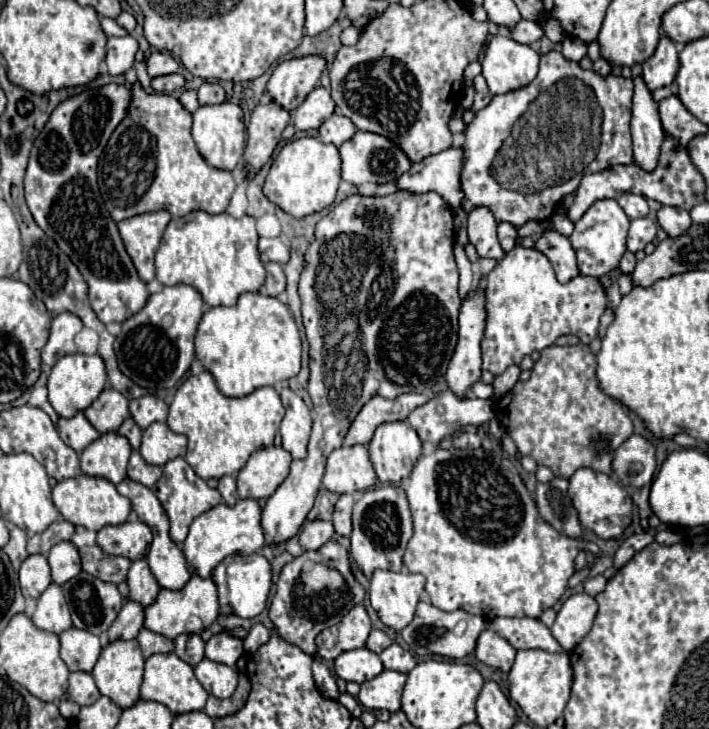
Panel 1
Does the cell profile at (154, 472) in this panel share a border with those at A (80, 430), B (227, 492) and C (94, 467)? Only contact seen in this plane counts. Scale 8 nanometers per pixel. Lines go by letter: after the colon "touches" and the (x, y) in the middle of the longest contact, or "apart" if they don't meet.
A: apart
B: apart
C: touches (128, 462)

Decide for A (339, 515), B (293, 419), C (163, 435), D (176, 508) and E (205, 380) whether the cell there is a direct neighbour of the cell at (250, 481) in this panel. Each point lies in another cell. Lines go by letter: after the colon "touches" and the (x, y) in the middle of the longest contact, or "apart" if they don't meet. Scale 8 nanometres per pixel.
A: apart
B: touches (287, 451)
C: apart
D: apart
E: touches (250, 454)

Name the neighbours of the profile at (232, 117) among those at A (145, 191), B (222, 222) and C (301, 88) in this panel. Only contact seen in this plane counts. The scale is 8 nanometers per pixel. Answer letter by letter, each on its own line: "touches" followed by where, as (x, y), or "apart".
A: touches (200, 152)
B: apart
C: apart

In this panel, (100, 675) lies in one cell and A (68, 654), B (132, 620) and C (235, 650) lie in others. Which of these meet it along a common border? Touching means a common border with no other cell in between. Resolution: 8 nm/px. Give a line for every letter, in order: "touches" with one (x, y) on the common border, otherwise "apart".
A: touches (98, 657)
B: touches (121, 639)
C: apart

